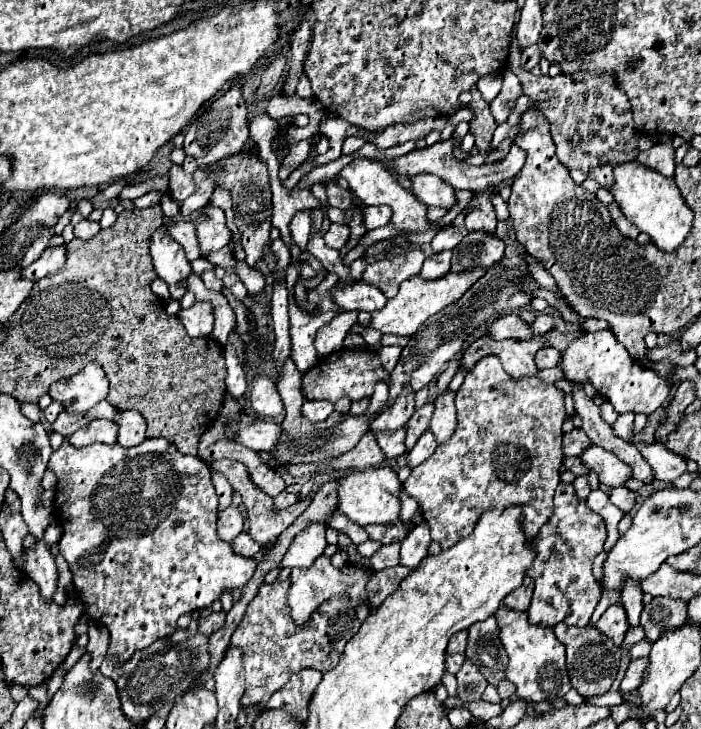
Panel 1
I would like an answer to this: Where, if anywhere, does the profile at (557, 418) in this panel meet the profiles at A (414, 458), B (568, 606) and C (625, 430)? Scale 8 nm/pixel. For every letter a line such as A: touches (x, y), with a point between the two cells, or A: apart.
A: touches (427, 459)
B: touches (550, 515)
C: apart

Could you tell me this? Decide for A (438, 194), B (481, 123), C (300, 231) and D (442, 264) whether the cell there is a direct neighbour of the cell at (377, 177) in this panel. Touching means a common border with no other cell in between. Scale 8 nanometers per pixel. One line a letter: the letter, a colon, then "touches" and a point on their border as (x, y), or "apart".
A: touches (417, 198)
B: apart
C: apart
D: apart

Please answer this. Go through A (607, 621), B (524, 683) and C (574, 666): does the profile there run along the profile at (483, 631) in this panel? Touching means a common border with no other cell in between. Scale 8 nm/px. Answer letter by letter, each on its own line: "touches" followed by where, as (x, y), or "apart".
A: apart
B: touches (502, 644)
C: apart

